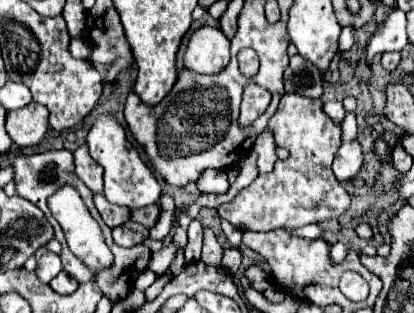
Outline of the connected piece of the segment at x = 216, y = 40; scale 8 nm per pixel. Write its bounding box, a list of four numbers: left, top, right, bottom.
[184,27,230,75]

